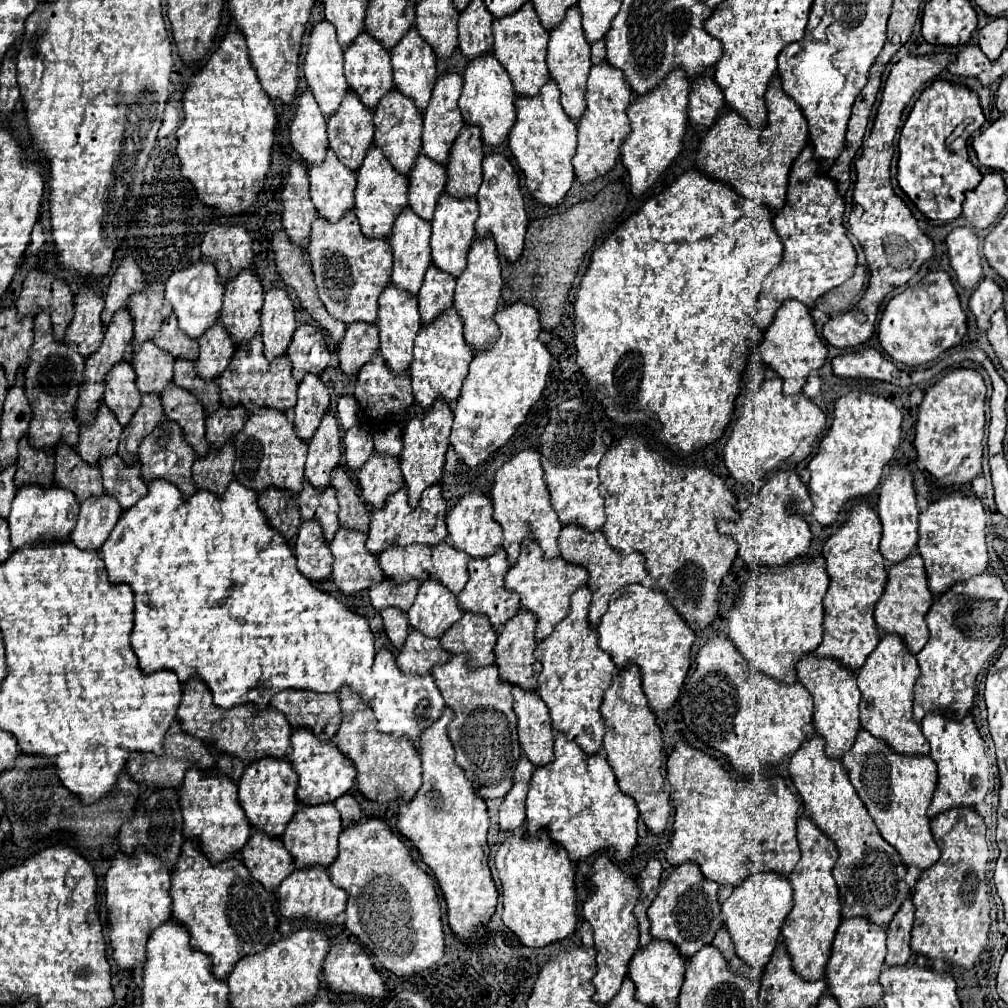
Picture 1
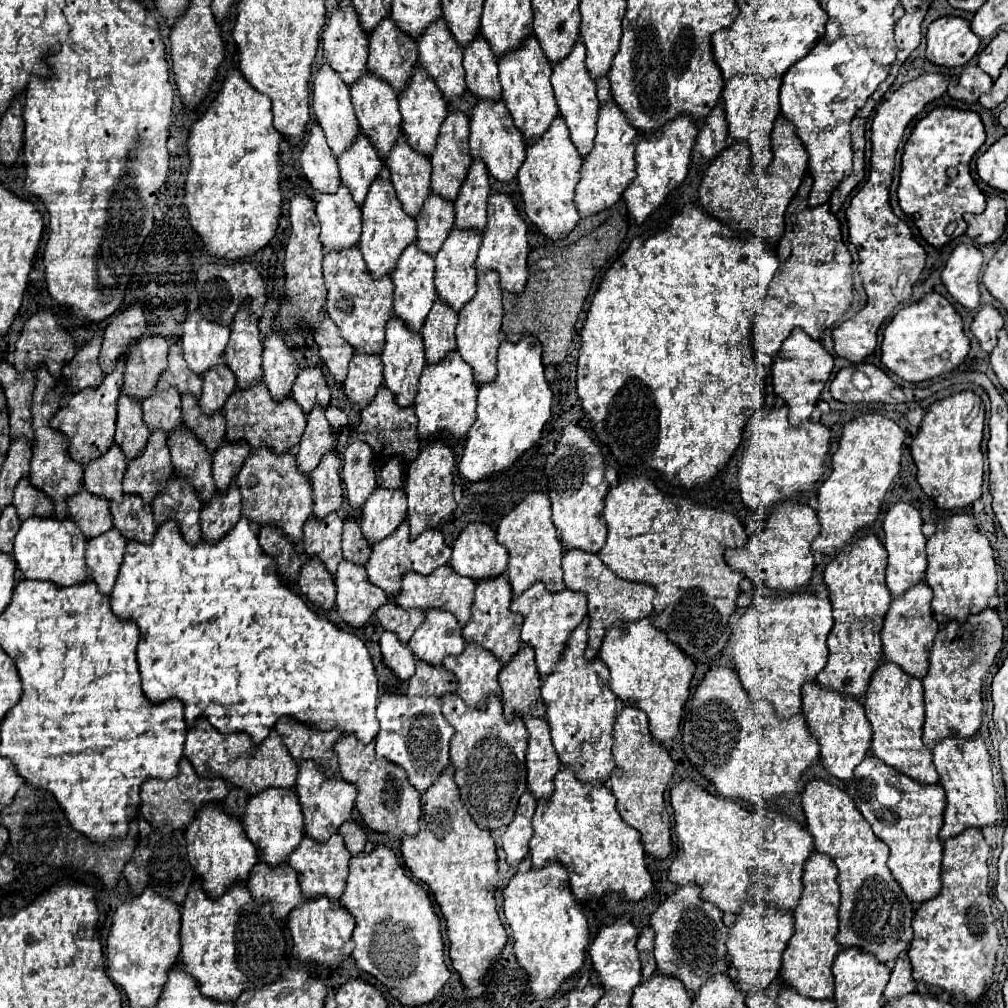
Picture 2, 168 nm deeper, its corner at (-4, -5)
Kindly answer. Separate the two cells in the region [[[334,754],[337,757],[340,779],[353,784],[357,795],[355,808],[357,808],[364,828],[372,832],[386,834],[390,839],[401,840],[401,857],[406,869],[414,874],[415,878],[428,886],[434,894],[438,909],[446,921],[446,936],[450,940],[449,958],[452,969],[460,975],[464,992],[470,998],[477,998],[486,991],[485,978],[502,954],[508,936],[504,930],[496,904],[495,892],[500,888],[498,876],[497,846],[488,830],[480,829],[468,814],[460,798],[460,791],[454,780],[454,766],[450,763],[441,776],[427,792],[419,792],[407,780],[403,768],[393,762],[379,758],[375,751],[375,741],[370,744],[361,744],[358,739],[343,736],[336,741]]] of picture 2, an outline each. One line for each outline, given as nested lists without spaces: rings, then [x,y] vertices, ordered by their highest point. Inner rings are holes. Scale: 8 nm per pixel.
[[[342,735],[336,741],[334,754],[337,757],[340,779],[356,788],[355,808],[362,817],[361,824],[364,828],[386,834],[395,841],[417,835],[422,816],[421,795],[408,782],[403,768],[379,758],[375,751],[375,741],[365,745],[356,738]]]
[[[450,763],[441,776],[427,792],[421,794],[422,816],[419,821],[419,832],[416,836],[406,836],[401,839],[401,857],[406,869],[414,874],[415,878],[428,886],[434,894],[438,909],[446,921],[446,936],[450,940],[449,958],[452,969],[460,975],[464,992],[470,998],[477,998],[486,991],[485,978],[502,954],[508,936],[504,930],[496,904],[495,892],[500,888],[498,876],[497,846],[488,830],[480,829],[468,814],[460,798],[460,791],[454,780],[454,766]]]

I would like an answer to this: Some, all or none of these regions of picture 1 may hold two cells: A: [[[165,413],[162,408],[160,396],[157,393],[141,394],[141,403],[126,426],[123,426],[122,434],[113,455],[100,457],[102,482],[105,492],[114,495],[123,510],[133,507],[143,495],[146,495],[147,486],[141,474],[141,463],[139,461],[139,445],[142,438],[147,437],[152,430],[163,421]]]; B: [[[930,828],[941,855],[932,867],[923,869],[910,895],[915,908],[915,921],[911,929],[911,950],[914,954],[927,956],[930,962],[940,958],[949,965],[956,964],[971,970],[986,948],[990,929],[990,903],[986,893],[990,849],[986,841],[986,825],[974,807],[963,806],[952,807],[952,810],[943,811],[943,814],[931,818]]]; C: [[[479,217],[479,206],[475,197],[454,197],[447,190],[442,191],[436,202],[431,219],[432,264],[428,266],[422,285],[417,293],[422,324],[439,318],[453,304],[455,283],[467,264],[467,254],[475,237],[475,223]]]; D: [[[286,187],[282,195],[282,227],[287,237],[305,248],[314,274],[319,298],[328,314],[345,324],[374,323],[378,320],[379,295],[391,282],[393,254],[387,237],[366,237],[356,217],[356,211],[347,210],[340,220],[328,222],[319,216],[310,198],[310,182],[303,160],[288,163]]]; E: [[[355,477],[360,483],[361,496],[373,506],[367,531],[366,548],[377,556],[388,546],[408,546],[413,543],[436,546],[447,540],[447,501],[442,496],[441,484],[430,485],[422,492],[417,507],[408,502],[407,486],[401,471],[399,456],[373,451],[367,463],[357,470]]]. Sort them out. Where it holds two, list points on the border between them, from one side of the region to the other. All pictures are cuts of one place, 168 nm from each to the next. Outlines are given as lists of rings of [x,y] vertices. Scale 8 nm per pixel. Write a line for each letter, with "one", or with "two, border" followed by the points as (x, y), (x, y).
A: two, border (117, 451), (128, 463), (131, 463), (137, 456)
B: one
C: two, border (432, 264), (435, 264), (441, 270), (456, 278)
D: two, border (319, 216), (310, 225), (305, 248)
E: two, border (404, 484), (380, 507), (374, 509)

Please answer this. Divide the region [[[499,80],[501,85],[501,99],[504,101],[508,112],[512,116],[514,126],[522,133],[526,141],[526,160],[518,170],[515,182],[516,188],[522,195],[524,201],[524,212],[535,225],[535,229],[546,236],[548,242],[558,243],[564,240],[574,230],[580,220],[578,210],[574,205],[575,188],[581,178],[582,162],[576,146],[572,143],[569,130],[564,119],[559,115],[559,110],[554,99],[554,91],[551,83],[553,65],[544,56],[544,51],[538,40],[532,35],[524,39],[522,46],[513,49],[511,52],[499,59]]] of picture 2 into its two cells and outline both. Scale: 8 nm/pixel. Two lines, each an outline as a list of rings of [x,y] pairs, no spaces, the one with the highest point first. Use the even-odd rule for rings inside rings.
[[[532,35],[524,39],[522,46],[499,59],[499,80],[501,99],[512,116],[514,126],[522,133],[526,143],[533,143],[548,131],[552,121],[558,117],[559,110],[554,99],[551,83],[553,65],[544,56],[538,40]]]
[[[558,115],[548,131],[533,143],[527,143],[526,160],[518,170],[516,188],[524,201],[524,212],[535,229],[546,236],[548,242],[558,243],[574,230],[580,220],[574,205],[575,188],[581,178],[582,162],[572,143],[564,119]]]

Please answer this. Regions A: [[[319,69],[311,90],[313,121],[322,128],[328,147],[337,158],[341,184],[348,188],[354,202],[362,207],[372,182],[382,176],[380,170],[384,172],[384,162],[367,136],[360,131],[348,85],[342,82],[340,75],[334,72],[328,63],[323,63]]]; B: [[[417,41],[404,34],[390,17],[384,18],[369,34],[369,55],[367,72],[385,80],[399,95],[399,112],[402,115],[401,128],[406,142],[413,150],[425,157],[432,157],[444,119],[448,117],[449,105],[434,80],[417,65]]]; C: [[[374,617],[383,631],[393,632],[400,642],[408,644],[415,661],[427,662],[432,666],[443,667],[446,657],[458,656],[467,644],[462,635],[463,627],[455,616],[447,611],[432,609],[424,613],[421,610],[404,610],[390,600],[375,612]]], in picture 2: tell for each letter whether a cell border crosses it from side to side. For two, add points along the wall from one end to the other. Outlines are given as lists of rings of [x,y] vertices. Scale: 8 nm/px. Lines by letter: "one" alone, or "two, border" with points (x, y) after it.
A: two, border (360, 132), (350, 146), (338, 159)
B: two, border (417, 65), (413, 69), (406, 86), (398, 94)
C: two, border (426, 613), (423, 622), (408, 640), (408, 644)

